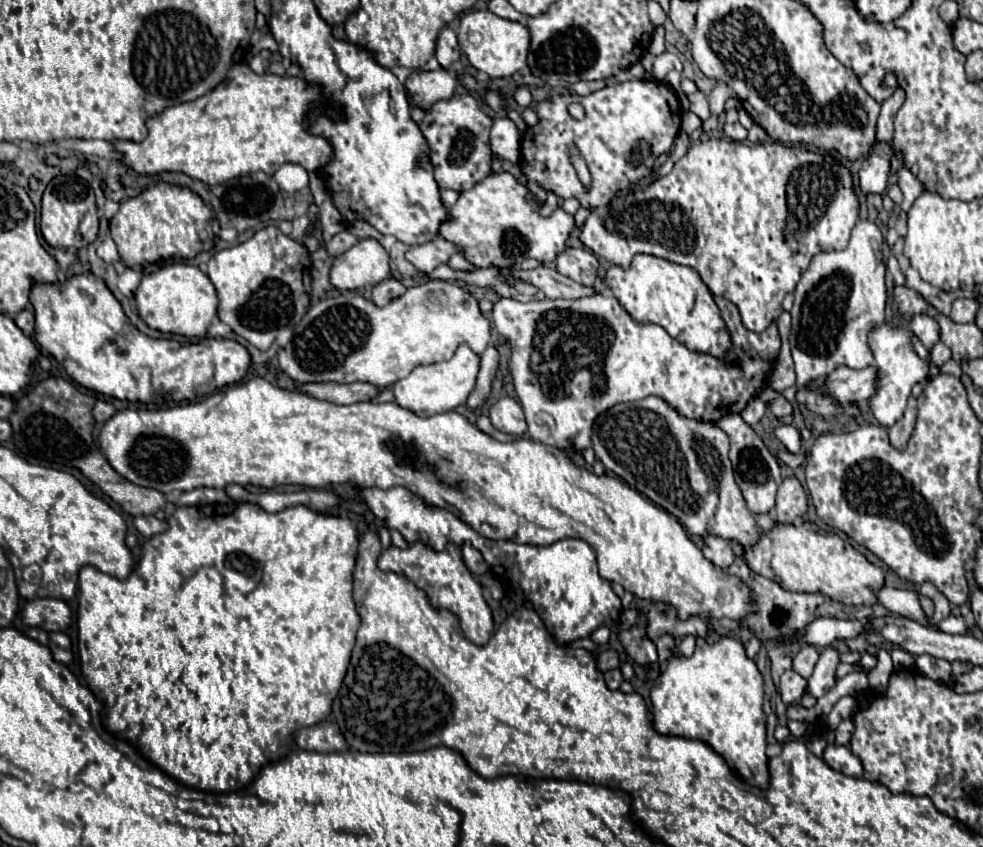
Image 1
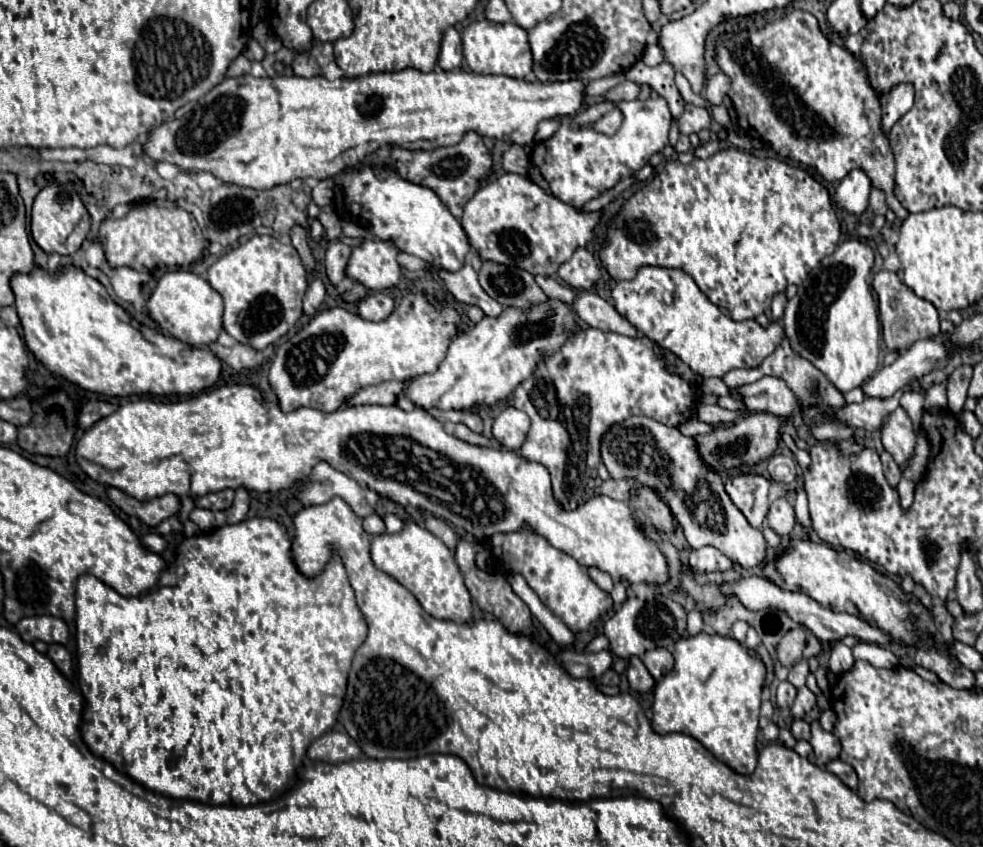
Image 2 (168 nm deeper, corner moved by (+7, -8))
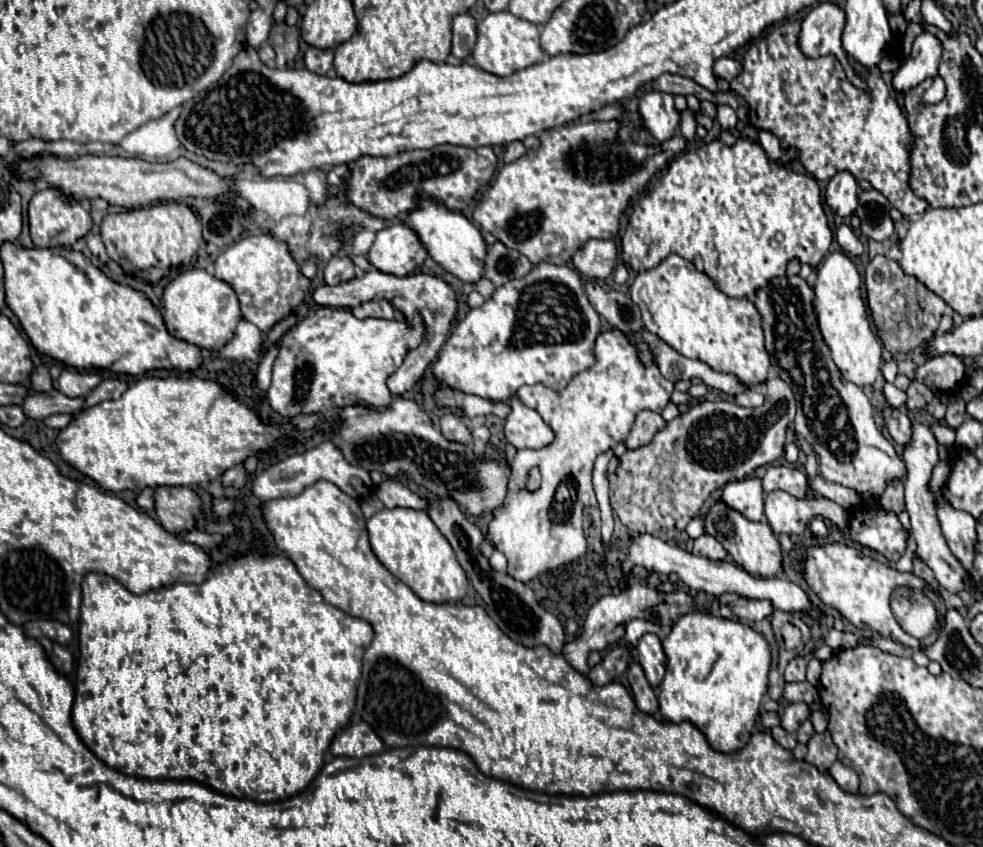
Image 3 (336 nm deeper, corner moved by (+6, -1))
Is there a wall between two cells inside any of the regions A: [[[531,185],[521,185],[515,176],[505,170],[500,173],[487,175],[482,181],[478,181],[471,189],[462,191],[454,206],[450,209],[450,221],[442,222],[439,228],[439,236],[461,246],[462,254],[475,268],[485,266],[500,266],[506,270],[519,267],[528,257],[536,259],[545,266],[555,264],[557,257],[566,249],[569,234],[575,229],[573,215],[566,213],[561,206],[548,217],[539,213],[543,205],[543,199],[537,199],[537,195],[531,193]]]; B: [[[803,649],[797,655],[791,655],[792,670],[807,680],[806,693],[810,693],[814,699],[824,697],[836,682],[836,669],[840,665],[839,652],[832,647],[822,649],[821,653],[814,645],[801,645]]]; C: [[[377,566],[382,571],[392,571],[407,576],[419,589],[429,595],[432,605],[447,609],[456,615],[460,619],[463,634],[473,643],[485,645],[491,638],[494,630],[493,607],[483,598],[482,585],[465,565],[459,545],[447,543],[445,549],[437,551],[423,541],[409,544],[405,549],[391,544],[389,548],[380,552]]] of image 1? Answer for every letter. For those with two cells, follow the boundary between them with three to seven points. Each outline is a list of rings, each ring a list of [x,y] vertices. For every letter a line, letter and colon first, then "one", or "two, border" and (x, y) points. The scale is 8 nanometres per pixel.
A: one
B: two, border (820, 653), (814, 667), (808, 680)
C: one

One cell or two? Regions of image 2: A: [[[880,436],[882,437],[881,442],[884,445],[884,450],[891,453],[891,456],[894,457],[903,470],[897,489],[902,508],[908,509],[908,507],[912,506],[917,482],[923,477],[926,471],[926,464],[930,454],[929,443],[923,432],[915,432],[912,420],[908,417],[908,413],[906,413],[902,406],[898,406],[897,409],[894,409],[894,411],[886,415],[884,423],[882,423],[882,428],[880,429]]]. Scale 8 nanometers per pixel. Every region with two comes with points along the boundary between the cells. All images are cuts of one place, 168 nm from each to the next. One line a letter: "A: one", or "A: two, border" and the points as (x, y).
A: two, border (915, 432), (912, 451), (905, 460), (902, 469)

